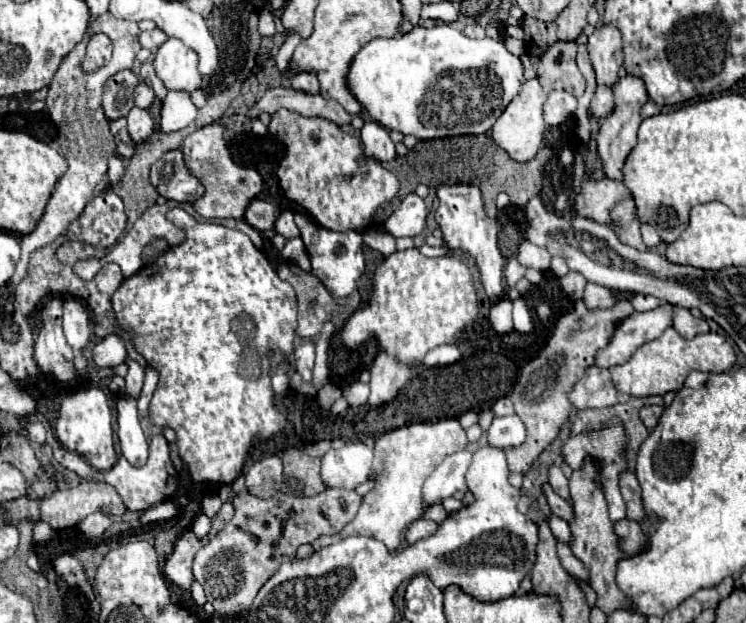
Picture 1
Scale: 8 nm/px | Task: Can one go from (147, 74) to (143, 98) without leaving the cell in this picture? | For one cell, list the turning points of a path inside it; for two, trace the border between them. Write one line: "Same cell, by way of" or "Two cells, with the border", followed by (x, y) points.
Two cells, with the border (141, 81), (145, 83), (145, 85), (151, 87), (154, 93), (154, 98)

